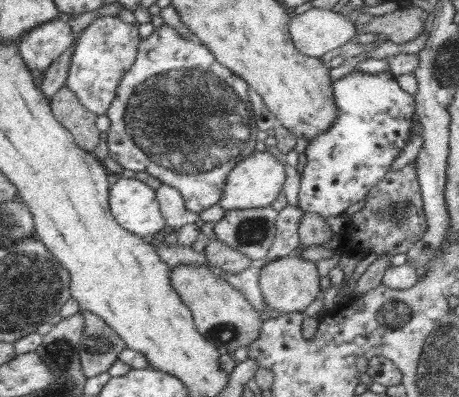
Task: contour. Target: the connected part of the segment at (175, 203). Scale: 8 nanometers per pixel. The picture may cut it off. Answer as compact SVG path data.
M161 184L155 190L155 196L166 225L176 228L176 230L180 230L180 227L195 223L203 218L202 215L189 212L185 208L180 192L168 184Z

